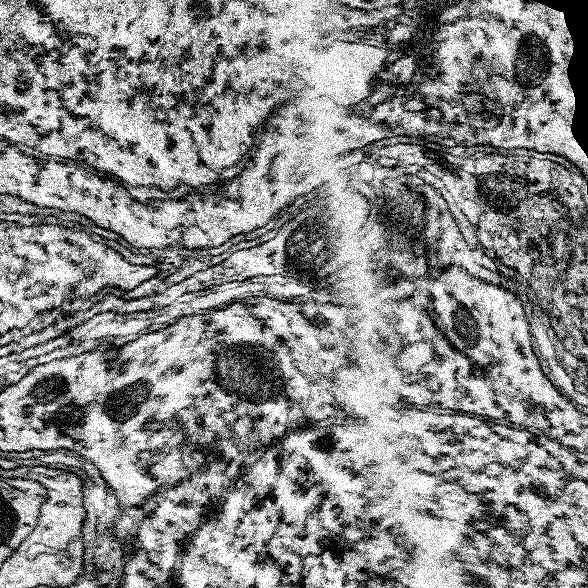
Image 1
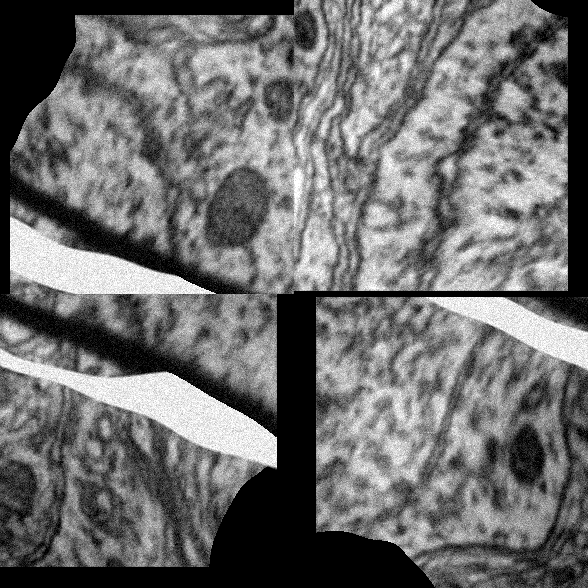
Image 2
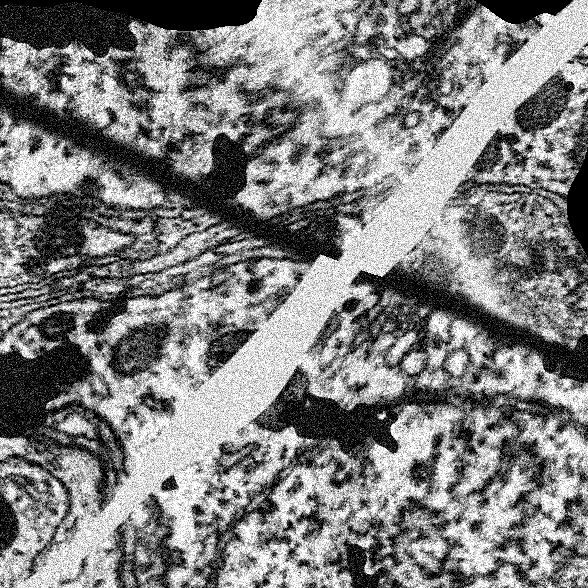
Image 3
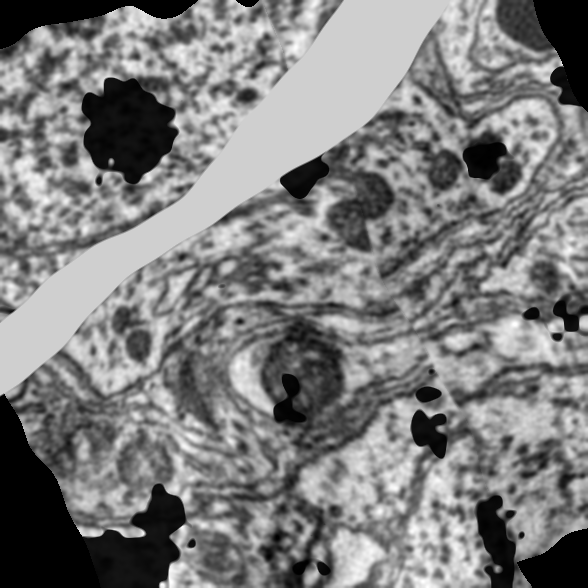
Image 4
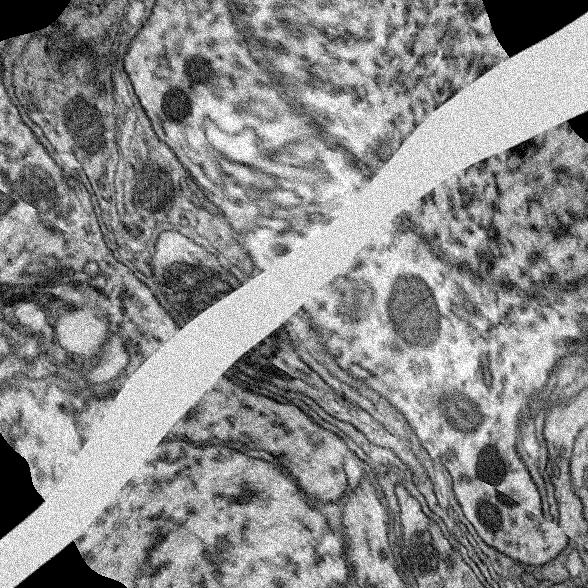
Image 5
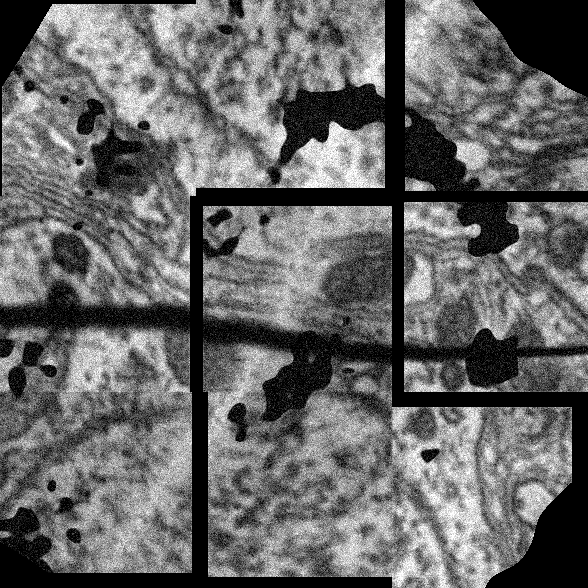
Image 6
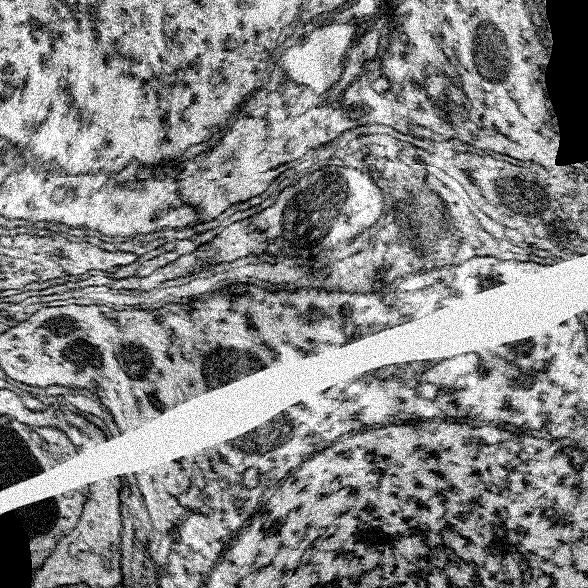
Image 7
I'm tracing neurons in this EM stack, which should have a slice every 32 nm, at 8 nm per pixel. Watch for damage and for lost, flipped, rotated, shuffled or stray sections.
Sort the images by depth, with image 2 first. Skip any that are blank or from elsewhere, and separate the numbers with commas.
2, 1, 7, 4, 5, 3, 6

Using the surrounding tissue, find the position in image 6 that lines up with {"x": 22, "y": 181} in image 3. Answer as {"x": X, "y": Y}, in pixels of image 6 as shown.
{"x": 123, "y": 107}

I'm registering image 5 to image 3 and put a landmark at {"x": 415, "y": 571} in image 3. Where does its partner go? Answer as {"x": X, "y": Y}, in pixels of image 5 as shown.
{"x": 420, "y": 36}

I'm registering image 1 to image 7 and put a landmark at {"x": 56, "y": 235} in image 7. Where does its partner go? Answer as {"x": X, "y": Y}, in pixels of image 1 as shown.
{"x": 84, "y": 229}

